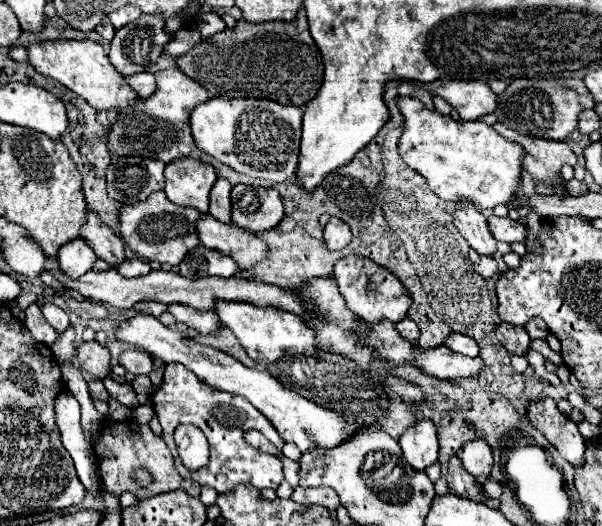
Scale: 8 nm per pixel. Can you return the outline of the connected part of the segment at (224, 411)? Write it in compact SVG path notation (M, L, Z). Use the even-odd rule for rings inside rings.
M166 364L160 386L152 386L152 406L164 430L162 438L166 440L170 452L174 454L174 468L182 478L196 480L200 486L212 486L216 492L228 492L236 484L252 484L258 490L264 490L264 488L276 490L284 480L280 458L254 450L244 442L244 432L254 428L254 430L260 430L276 448L284 446L278 432L270 428L270 422L246 398L220 392L216 388L210 388L208 384L202 384L200 380L194 380L194 376L190 376L190 372L182 368L182 364ZM180 424L198 426L210 442L210 462L196 472L186 470L180 462L180 456L176 454L174 430Z

